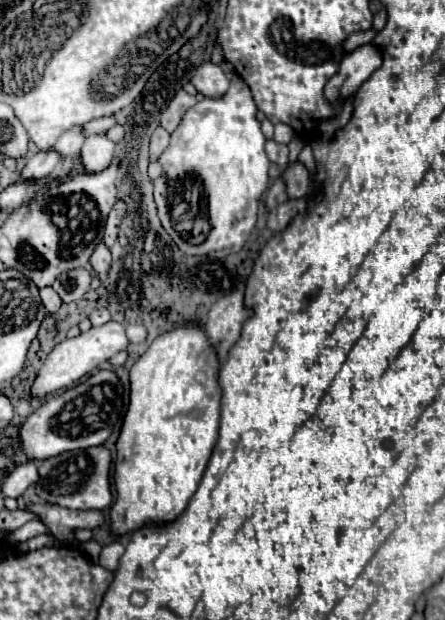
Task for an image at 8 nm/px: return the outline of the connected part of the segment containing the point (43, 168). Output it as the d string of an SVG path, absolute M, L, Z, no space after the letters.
M55 149L39 151L21 169L21 179L47 179L59 161L61 161L61 155Z

